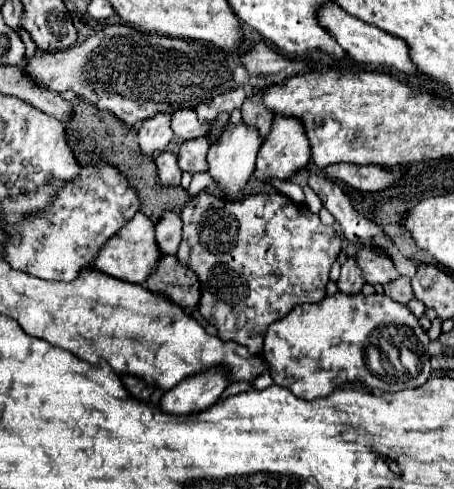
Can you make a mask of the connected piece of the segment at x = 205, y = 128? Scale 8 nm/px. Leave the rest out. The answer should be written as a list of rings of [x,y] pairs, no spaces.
[[[175,111],[171,127],[177,137],[193,139],[193,137],[209,137],[213,123],[201,123],[195,111]]]

